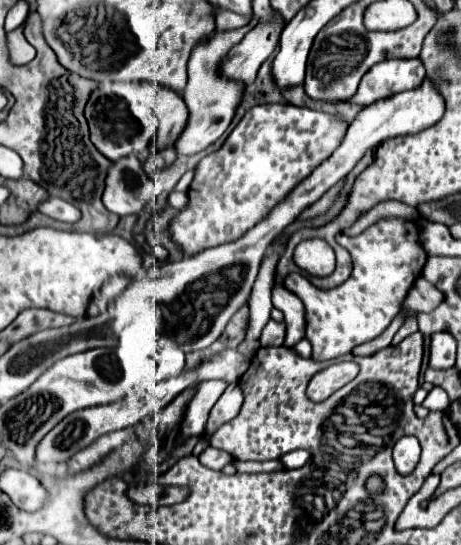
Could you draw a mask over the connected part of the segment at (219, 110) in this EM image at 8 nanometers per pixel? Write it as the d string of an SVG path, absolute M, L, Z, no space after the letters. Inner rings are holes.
M249 25L239 28L239 30L227 30L227 32L219 32L213 38L205 40L205 44L197 46L191 52L189 58L189 82L183 90L183 100L187 104L189 110L189 118L185 124L185 130L181 132L181 136L175 142L175 152L183 154L183 156L191 156L197 154L201 150L205 150L209 144L217 142L219 136L227 130L235 108L241 102L241 92L243 86L237 82L229 82L225 78L221 78L215 70L217 62L229 52L229 48L233 48L235 44L241 42L241 38L251 29Z

